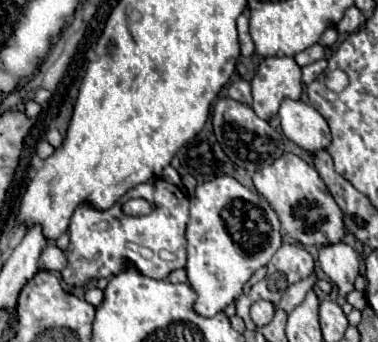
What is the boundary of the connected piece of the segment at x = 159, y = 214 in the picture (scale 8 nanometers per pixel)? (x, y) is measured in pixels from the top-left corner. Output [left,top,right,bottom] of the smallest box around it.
[60,177,188,287]

